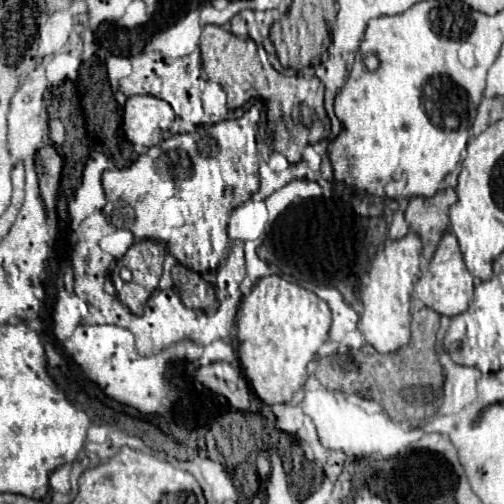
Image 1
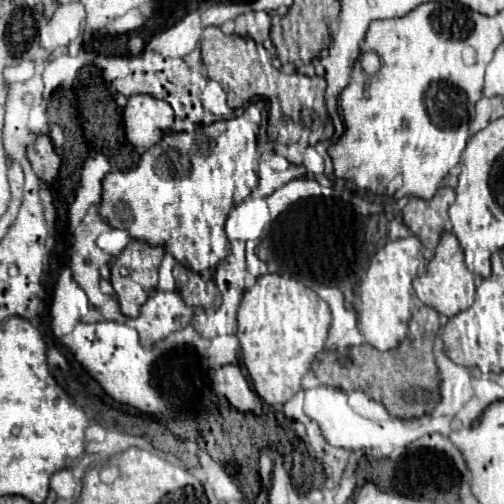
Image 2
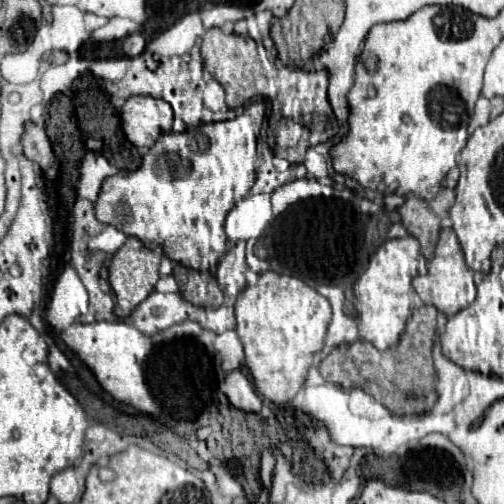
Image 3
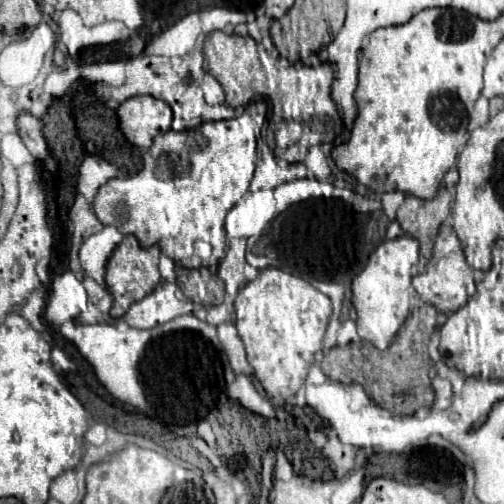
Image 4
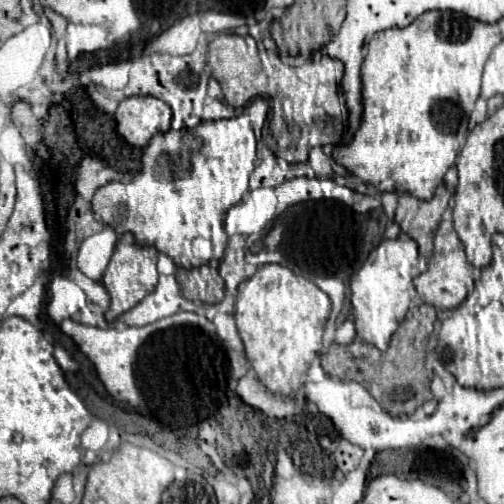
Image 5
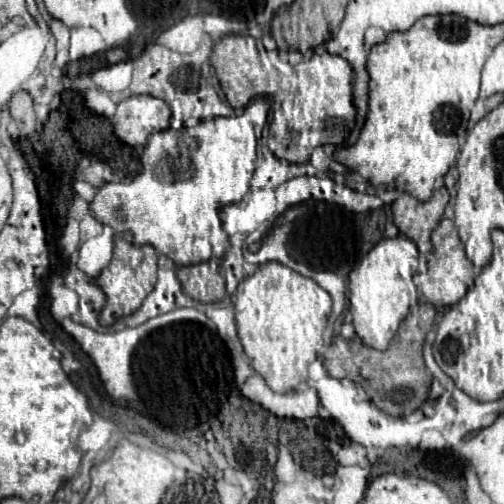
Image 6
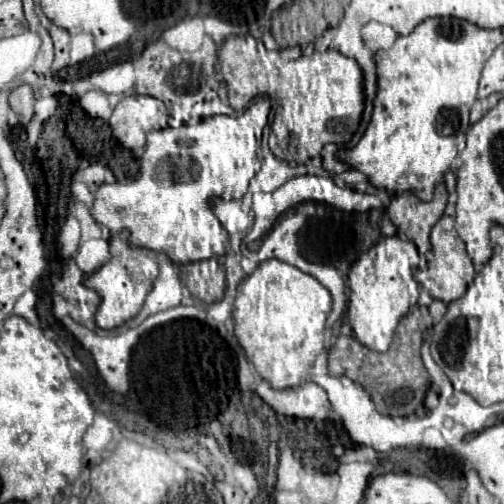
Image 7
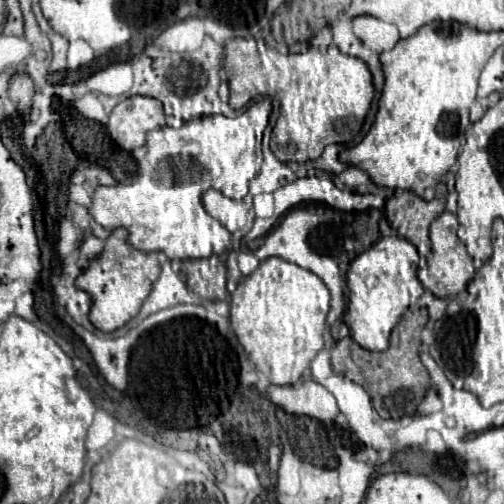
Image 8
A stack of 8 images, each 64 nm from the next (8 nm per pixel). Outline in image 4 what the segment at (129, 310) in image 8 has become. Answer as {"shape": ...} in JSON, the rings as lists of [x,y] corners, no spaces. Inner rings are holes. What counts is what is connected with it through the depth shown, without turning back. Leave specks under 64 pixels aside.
{"shape":[[[124,236],[124,240],[112,252],[112,256],[106,264],[106,286],[108,286],[114,302],[118,302],[124,312],[130,308],[132,302],[142,300],[160,282],[158,256],[160,256],[160,250],[156,246],[142,248],[134,236]]]}

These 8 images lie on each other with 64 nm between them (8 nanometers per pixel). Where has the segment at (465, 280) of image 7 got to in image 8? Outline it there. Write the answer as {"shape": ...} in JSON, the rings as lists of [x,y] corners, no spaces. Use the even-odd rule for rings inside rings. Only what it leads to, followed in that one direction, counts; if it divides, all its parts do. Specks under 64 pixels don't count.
{"shape":[[[444,210],[430,226],[430,242],[432,242],[432,256],[428,260],[428,278],[422,276],[422,284],[438,298],[452,298],[460,294],[468,282],[475,276],[474,264],[472,258],[468,256],[464,244],[456,236],[458,228],[458,218],[456,214]]]}

